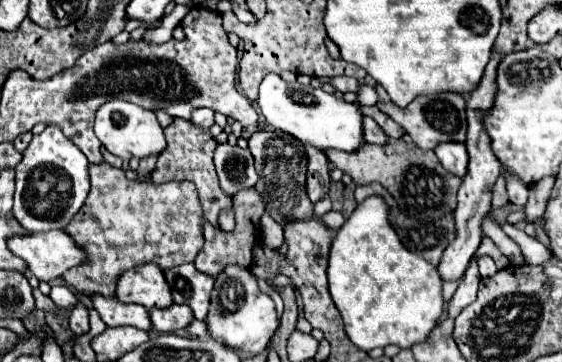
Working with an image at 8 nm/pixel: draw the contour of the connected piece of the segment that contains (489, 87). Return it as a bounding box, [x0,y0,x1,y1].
[437,59,501,283]

